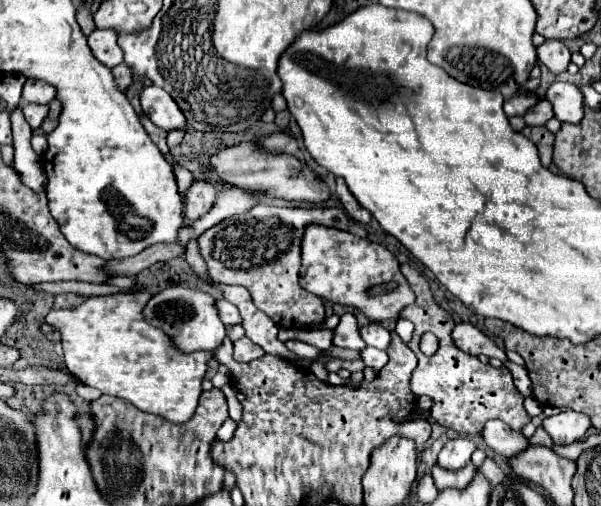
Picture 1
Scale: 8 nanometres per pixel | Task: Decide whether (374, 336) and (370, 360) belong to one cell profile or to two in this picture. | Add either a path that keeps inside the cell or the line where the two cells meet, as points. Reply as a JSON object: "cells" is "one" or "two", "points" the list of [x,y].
{"cells":"two","points":[[367,346],[387,352]]}

